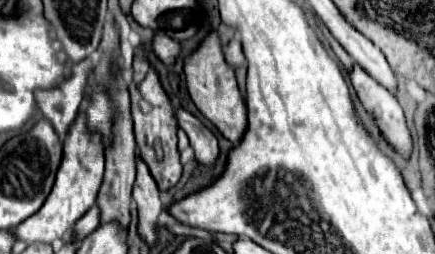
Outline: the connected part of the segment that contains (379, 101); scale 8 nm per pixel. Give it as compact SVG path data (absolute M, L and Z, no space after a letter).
M355 65L353 73L351 73L351 85L353 85L355 95L361 101L363 109L367 113L371 113L371 117L375 119L385 141L405 161L409 161L411 153L413 153L413 139L407 129L403 109L397 103L397 99L385 87L381 87L373 77L369 77L359 65Z

